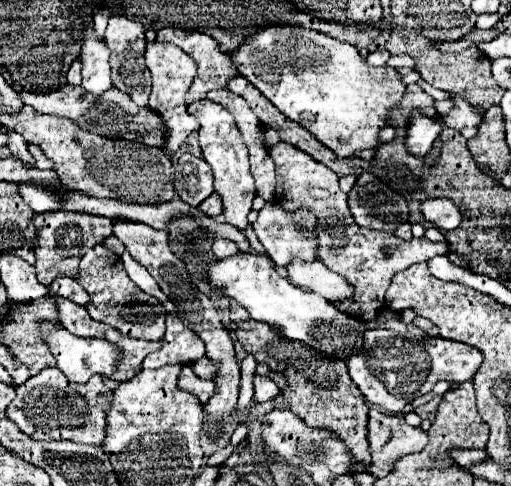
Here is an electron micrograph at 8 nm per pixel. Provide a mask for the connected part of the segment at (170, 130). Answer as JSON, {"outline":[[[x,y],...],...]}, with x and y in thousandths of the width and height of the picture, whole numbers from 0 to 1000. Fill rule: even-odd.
{"outline":[[[294,86],[286,95],[282,119],[286,119],[286,136],[297,152],[297,193],[294,193],[290,222],[317,243],[321,280],[325,280],[321,309],[325,309],[325,317],[341,317],[360,296],[360,288],[387,263],[384,243],[376,235],[368,235],[364,210],[360,210],[360,193],[376,173],[376,156],[384,152],[384,132],[376,132],[376,123],[352,99],[325,95],[313,86]]]}

